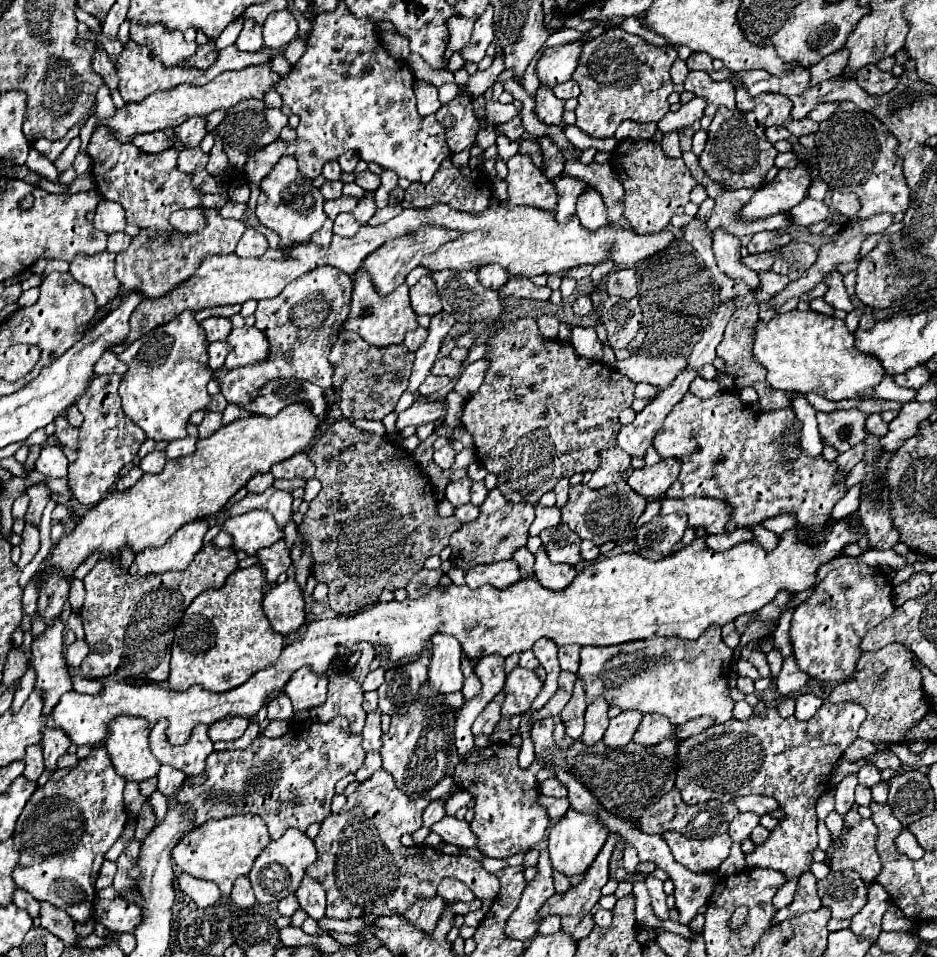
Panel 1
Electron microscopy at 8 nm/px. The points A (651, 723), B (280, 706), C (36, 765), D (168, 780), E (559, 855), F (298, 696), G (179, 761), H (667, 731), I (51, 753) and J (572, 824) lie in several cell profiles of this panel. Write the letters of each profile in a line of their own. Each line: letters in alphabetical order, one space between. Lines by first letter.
A H
B
C
D
E J
F
G
I

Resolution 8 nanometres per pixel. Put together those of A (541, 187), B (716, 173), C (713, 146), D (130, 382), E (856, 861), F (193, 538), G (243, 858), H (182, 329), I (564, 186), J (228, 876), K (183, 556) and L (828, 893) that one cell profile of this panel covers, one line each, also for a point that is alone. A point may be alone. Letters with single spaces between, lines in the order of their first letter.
A
B C
D H
E
F K
G J
I
L

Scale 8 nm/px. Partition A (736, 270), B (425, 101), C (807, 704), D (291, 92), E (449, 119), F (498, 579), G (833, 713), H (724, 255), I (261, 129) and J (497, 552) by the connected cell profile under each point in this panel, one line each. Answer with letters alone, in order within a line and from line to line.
A H
B
C
D
E
F
G
I
J

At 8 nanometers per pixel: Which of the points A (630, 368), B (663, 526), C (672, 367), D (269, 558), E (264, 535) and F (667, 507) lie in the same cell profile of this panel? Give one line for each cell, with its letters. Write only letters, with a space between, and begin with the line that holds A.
A C
B
D
E
F

